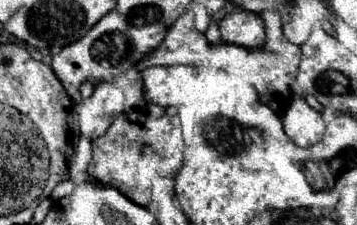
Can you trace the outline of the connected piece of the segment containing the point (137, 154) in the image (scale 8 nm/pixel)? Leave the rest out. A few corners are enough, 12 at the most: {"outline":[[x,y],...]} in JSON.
{"outline":[[119,115],[93,141],[89,175],[149,205],[185,161],[177,115]]}

